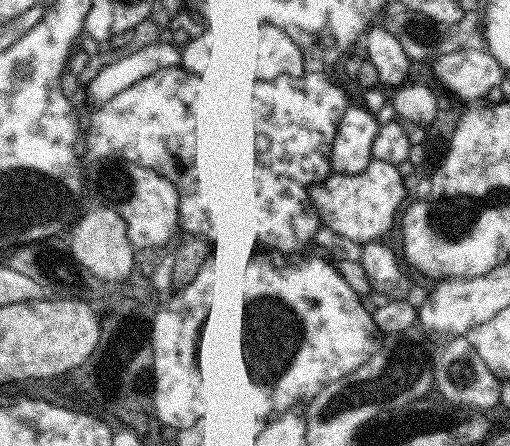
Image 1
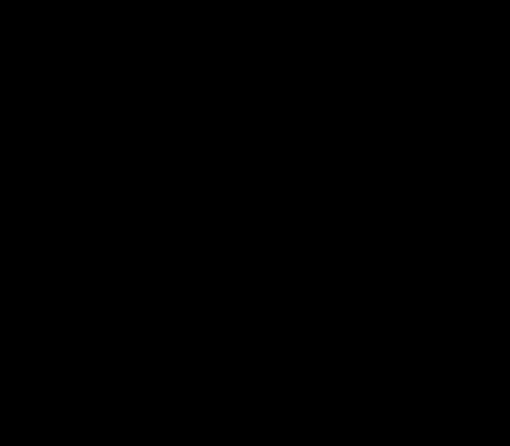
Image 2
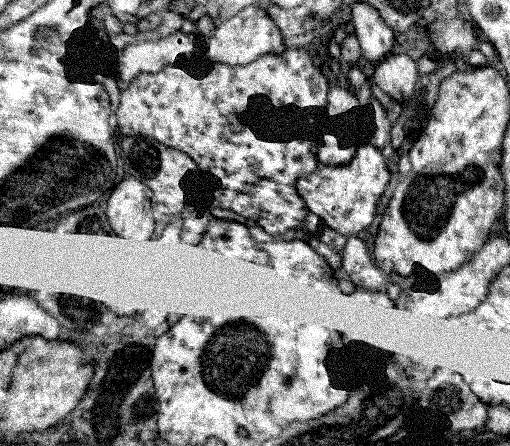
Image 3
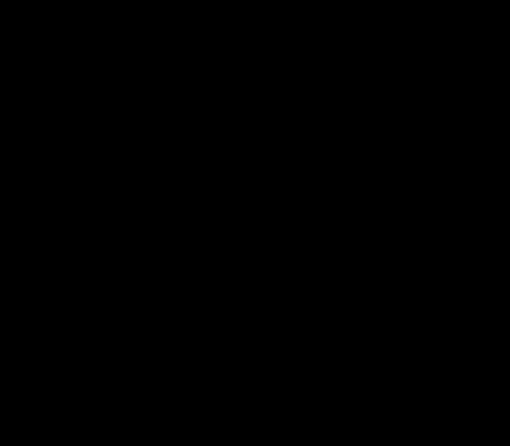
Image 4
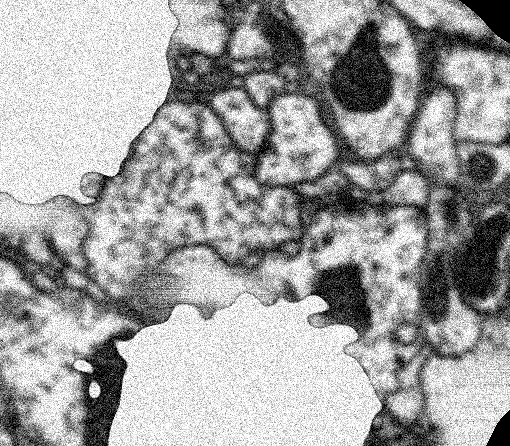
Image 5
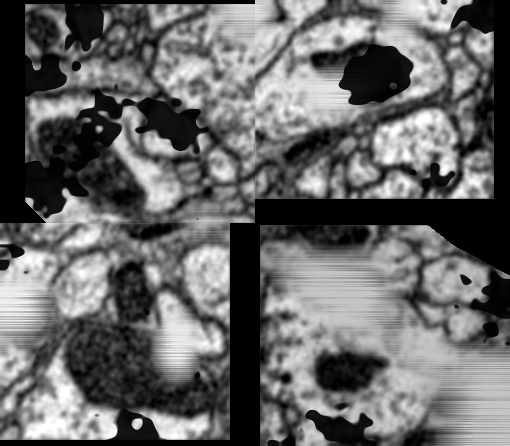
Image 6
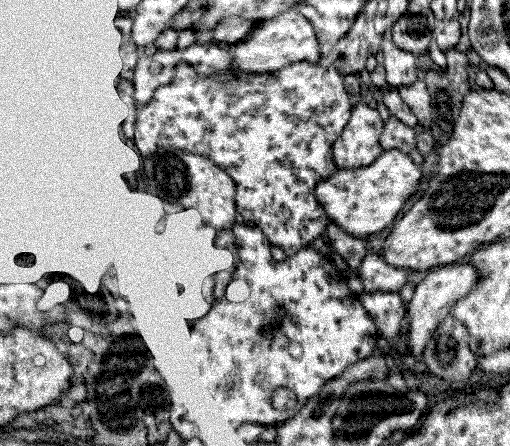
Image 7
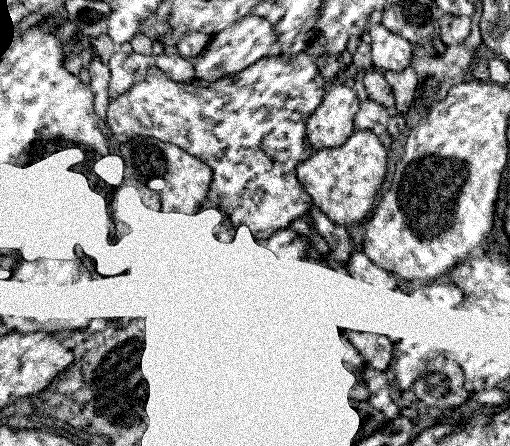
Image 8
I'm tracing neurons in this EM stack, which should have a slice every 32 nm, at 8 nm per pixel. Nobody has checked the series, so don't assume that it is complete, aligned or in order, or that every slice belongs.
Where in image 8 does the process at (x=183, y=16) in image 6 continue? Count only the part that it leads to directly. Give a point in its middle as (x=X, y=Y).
(x=331, y=125)

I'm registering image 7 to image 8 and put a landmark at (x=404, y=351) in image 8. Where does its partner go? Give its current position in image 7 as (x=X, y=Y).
(x=414, y=313)

